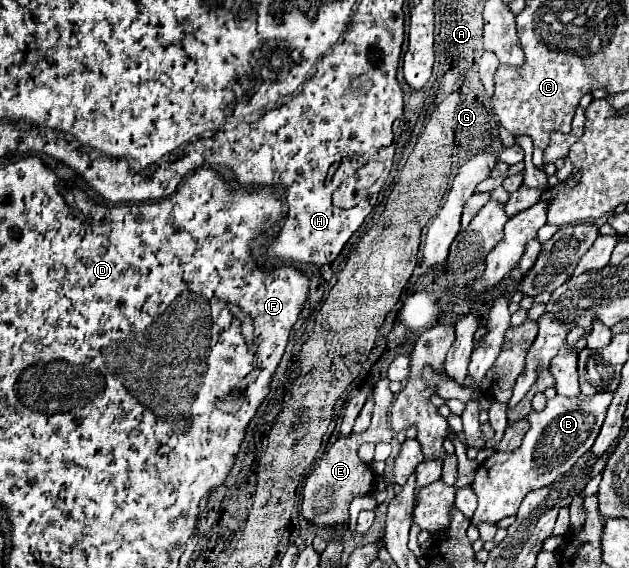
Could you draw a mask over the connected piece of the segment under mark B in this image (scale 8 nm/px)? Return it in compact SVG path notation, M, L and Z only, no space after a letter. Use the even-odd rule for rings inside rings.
M612 392L578 398L566 398L556 394L552 400L546 402L544 410L530 410L530 430L526 432L522 446L514 452L494 452L486 462L480 464L472 482L472 488L478 496L478 508L472 516L472 524L496 524L506 516L514 516L518 512L518 504L522 504L524 496L530 490L550 486L558 476L566 474L574 466L578 456L592 448L612 396Z

